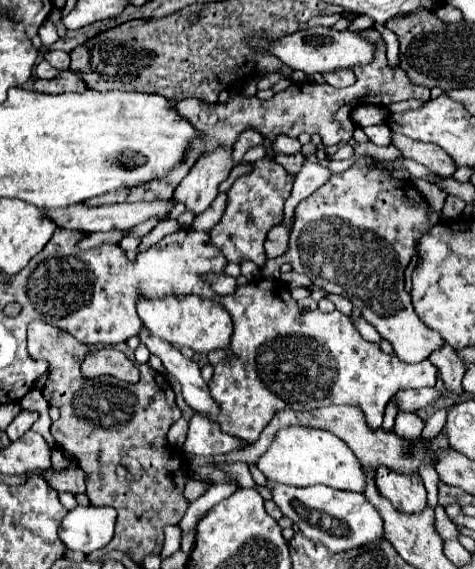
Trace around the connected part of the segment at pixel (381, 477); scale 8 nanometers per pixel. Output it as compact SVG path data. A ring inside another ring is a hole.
M377 468L377 488L379 492L401 512L421 512L427 508L427 496L421 476L415 474L397 474L389 468Z

